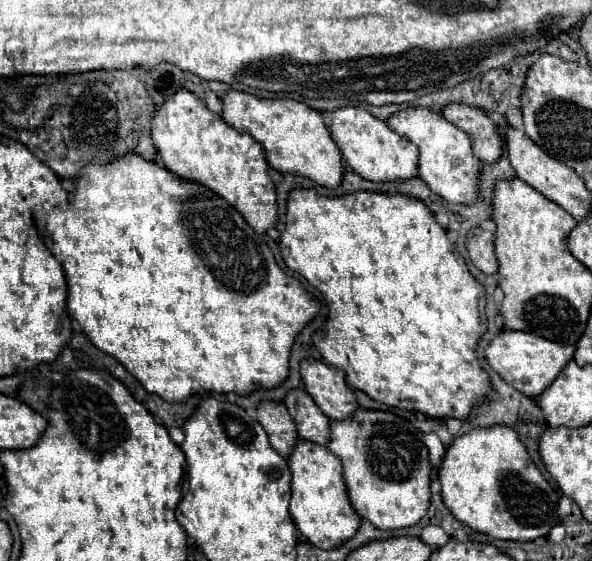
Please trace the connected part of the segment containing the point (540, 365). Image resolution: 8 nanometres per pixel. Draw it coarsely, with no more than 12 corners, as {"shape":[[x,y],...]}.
{"shape":[[500,331],[488,365],[534,399],[574,355],[574,345]]}

